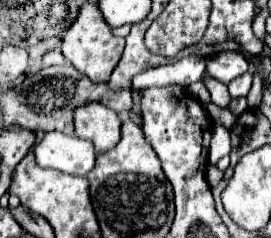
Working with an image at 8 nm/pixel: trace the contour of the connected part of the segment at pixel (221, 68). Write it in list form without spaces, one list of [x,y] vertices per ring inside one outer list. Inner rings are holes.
[[[226,51],[226,53],[218,53],[214,57],[210,57],[206,61],[206,75],[210,79],[216,79],[220,83],[230,83],[232,79],[240,77],[242,73],[248,71],[248,59],[240,53],[234,51]]]

